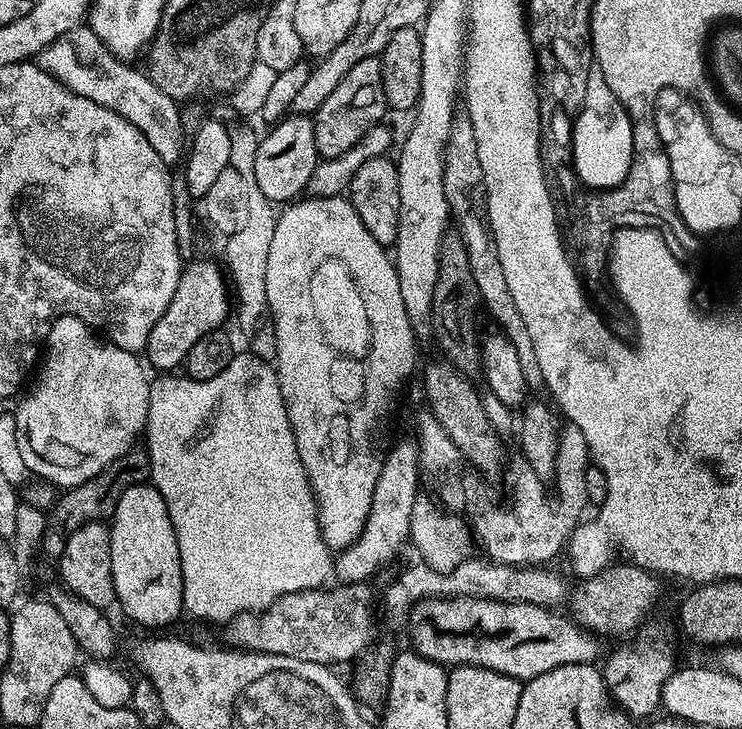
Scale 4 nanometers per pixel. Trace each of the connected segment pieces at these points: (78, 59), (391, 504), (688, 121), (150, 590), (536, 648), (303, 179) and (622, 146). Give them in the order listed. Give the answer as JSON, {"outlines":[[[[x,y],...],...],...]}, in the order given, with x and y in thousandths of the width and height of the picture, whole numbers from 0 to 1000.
{"outlines":[[[[108,34],[101,41],[81,49],[73,59],[54,71],[49,80],[49,86],[63,100],[67,100],[81,115],[90,118],[97,128],[120,134],[124,140],[142,145],[143,150],[152,150],[162,160],[170,162],[183,177],[197,185],[198,195],[208,202],[213,214],[228,230],[236,229],[237,224],[240,224],[239,226],[244,224],[251,206],[251,187],[248,192],[241,141],[229,134],[226,129],[220,128],[213,118],[209,118],[206,110],[199,106],[195,97],[178,93],[181,91],[177,86],[162,82],[154,75],[117,34]]],[[[559,602],[539,604],[535,609],[532,605],[519,624],[515,650],[509,650],[504,683],[499,689],[499,705],[488,722],[488,733],[482,733],[476,746],[451,764],[450,790],[460,802],[500,797],[500,790],[516,774],[526,772],[543,754],[544,746],[547,749],[551,745],[554,700],[563,682],[566,664],[569,649],[565,608]]],[[[894,121],[879,140],[879,154],[887,189],[902,217],[903,239],[922,250],[951,247],[965,228],[973,195],[968,195],[961,184],[947,147],[929,128],[916,126],[912,121]]],[[[204,661],[178,665],[164,683],[148,712],[148,776],[154,793],[156,829],[183,856],[194,861],[218,864],[224,856],[232,856],[248,840],[245,820],[245,771],[240,760],[240,738],[224,700],[224,689],[214,672]]],[[[582,818],[578,823],[566,823],[555,833],[554,888],[574,904],[600,914],[650,914],[671,925],[710,936],[764,911],[803,911],[810,904],[810,874],[791,867],[764,844],[753,845],[753,838],[743,833],[713,829],[709,824],[668,824],[652,819]]],[[[391,156],[371,166],[363,176],[367,177],[354,182],[342,217],[344,262],[352,263],[361,274],[394,277],[414,259],[418,239],[423,239],[429,224],[423,165],[415,156]]],[[[796,81],[792,88],[786,140],[772,166],[771,211],[772,230],[780,248],[798,261],[827,259],[840,250],[854,215],[852,165],[842,147],[838,145],[837,137],[827,129],[827,123],[818,117],[817,107],[813,106],[811,91],[807,91],[802,81]]]]}

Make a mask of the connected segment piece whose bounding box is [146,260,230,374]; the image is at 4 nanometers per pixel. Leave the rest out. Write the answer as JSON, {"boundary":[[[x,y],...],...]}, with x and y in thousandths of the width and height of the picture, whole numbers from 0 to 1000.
{"boundary":[[[280,357],[261,361],[255,361],[255,368],[252,364],[244,372],[240,398],[235,398],[235,409],[229,409],[229,420],[224,420],[224,431],[218,431],[218,436],[208,442],[208,453],[202,453],[197,494],[199,488],[198,498],[216,505],[210,508],[221,513],[241,506],[253,488],[253,481],[261,475],[261,469],[295,451],[301,446],[296,443],[310,433],[310,390],[298,364],[284,362]]]}

